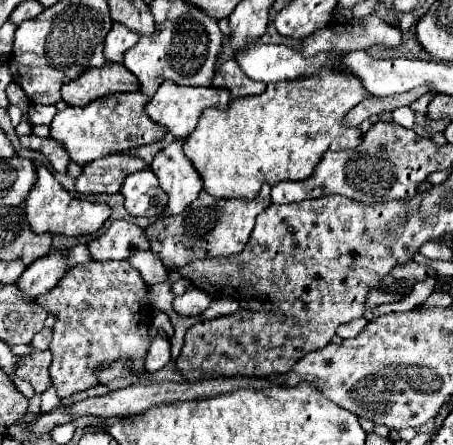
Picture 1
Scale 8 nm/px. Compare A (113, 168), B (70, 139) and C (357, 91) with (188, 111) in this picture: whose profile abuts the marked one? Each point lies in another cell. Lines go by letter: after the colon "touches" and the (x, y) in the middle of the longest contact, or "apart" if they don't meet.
A: apart
B: touches (151, 118)
C: touches (202, 113)

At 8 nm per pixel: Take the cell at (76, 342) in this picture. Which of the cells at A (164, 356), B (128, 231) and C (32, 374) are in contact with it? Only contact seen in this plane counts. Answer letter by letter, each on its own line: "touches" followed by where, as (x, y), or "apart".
A: touches (146, 354)
B: touches (109, 260)
C: touches (49, 365)

